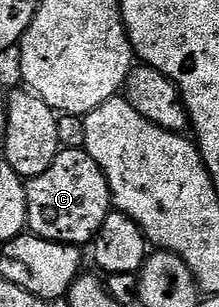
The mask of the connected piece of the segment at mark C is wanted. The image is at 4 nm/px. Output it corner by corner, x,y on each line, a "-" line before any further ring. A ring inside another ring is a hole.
64,148
57,154
54,164
46,168
26,186
28,192
28,225
31,233
46,240
65,242
81,248
95,243
96,234
108,214
114,209
112,188
103,168
94,156
83,148

